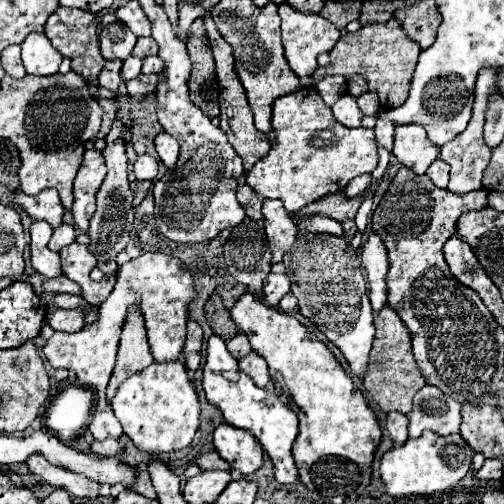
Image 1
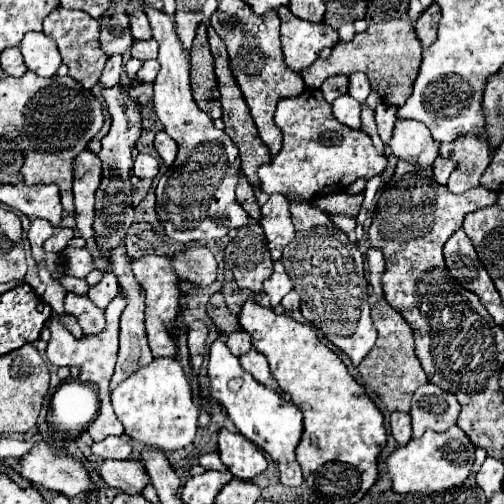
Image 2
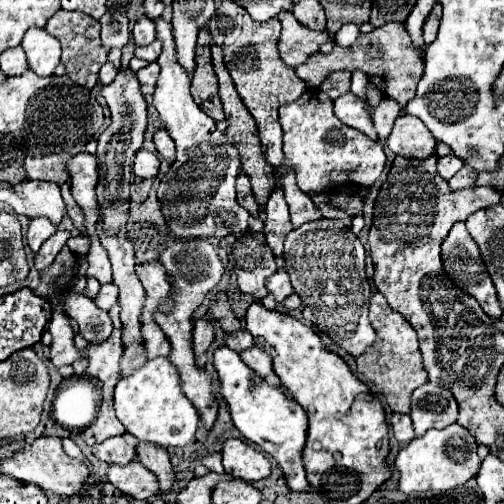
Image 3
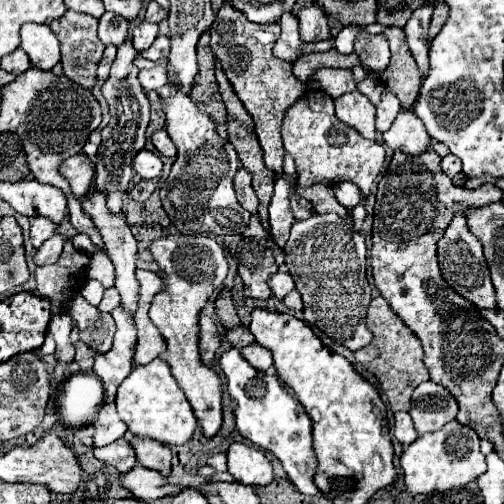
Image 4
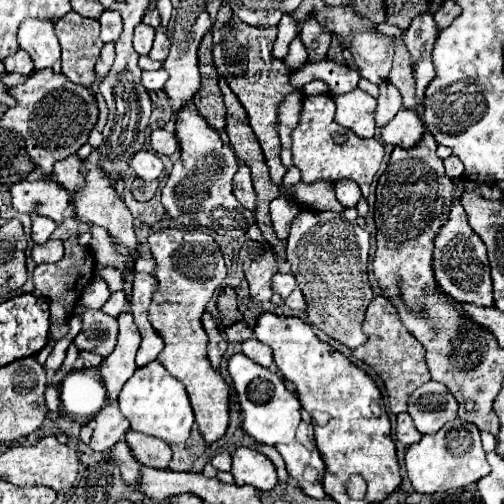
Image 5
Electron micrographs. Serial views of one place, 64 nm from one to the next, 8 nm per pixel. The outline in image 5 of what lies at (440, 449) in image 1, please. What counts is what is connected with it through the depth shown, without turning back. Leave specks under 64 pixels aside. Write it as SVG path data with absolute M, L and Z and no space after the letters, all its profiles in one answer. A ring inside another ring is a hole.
M460 418L444 424L436 434L422 436L420 442L416 442L406 450L404 464L414 492L426 492L426 494L464 488L490 474L486 452L482 450L480 442L480 430L476 428L476 424L462 422Z

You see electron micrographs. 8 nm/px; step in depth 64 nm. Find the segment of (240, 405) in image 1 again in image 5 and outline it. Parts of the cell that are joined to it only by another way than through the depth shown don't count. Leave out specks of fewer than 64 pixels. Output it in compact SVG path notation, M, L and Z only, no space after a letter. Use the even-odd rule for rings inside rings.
M234 354L228 360L228 370L234 380L234 388L240 398L240 408L244 414L244 432L252 436L260 444L274 446L288 468L288 474L298 480L300 488L312 496L312 498L326 498L326 492L322 488L322 478L326 474L326 464L316 448L314 442L314 430L312 430L312 418L310 414L300 406L294 392L290 392L284 384L284 380L270 372L268 368L252 362L244 354Z

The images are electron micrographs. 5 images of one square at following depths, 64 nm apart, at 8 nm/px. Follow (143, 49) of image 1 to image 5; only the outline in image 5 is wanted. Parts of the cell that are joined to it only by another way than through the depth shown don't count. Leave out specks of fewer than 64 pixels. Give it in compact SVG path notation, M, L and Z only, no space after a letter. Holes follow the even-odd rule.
M158 28L158 30L156 30L156 38L154 38L152 52L150 52L148 56L162 62L162 60L168 56L168 50L170 50L170 40L166 38L166 32L164 32L162 28Z

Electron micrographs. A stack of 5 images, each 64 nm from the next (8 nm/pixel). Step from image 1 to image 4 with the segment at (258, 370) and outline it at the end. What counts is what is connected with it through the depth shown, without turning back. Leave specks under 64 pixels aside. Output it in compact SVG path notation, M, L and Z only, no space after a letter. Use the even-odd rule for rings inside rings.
M252 342L242 348L242 356L258 370L268 370L272 366L272 352L258 342Z

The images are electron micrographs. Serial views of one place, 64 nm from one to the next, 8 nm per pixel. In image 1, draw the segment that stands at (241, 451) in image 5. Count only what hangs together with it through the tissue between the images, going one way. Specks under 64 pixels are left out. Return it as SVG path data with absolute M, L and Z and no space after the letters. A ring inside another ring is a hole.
M220 424L214 430L214 446L220 458L224 458L232 470L240 470L244 476L262 468L262 446L250 432Z

